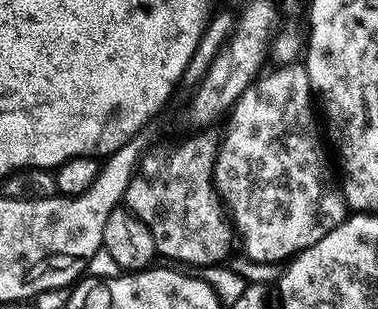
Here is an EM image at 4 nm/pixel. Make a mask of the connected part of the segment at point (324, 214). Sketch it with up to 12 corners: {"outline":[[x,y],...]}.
{"outline":[[306,64],[235,102],[215,189],[246,257],[349,216]]}

